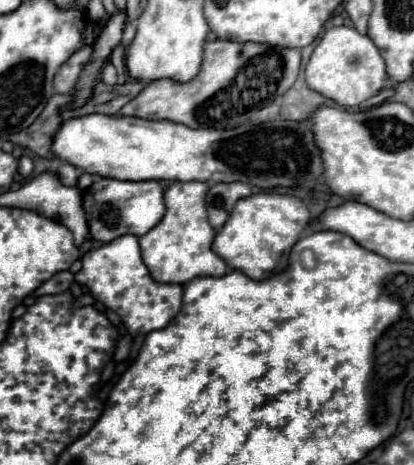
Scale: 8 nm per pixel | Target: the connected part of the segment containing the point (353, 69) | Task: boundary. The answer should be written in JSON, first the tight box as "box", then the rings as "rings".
{"box":[306,27,386,107],"rings":[[[330,27],[316,45],[308,65],[306,65],[306,83],[310,89],[322,93],[328,99],[334,99],[344,107],[358,107],[366,99],[374,97],[382,87],[386,87],[386,67],[384,59],[368,35],[358,33],[354,27]]]}

